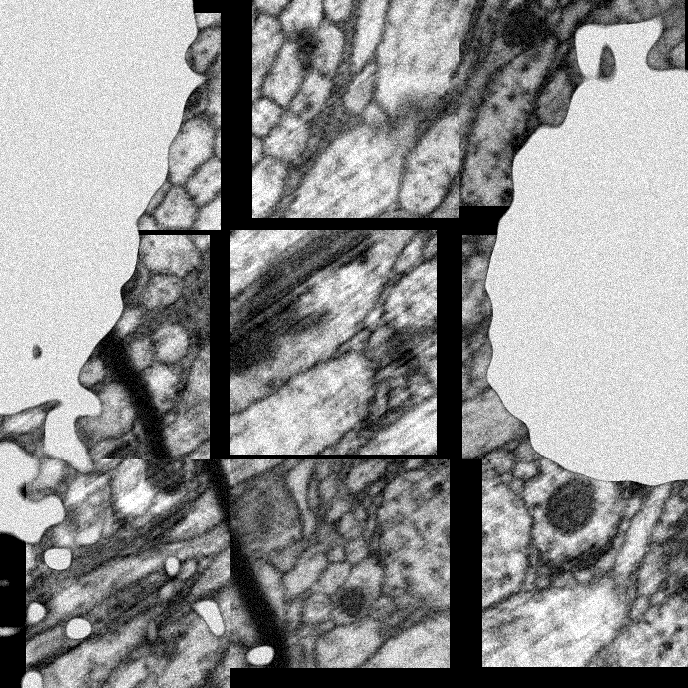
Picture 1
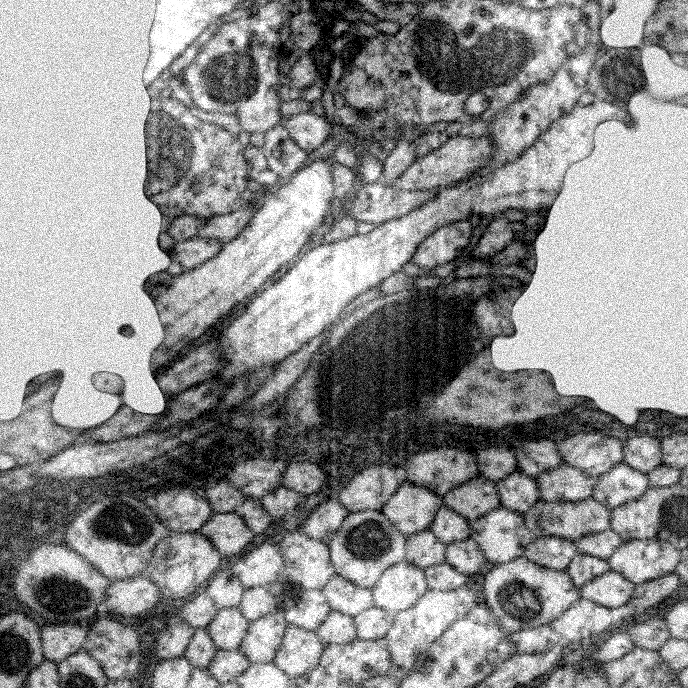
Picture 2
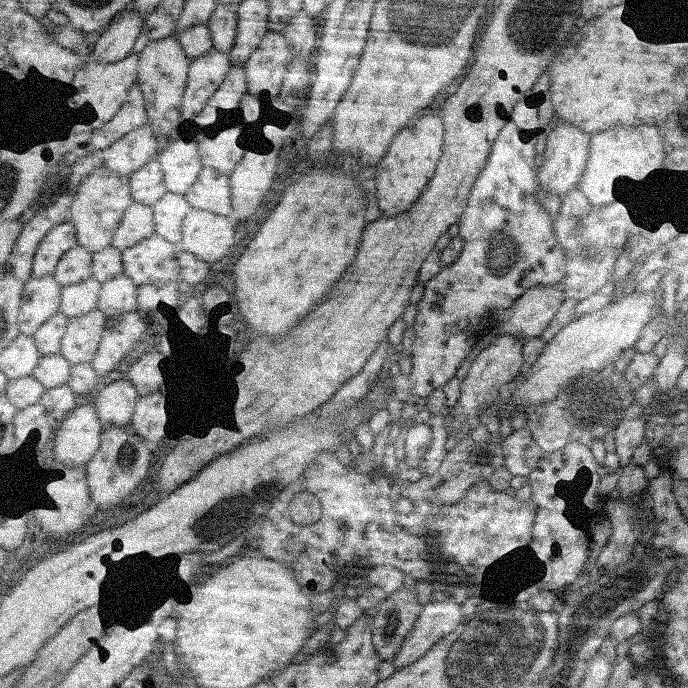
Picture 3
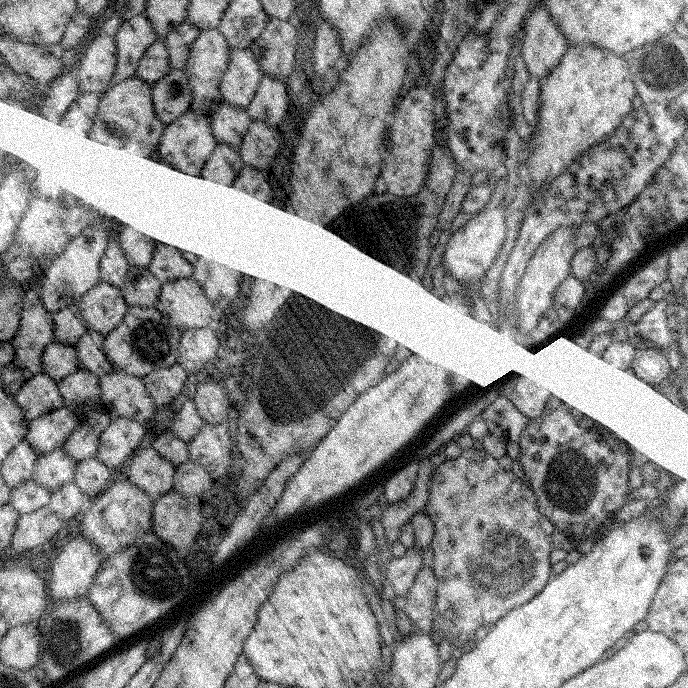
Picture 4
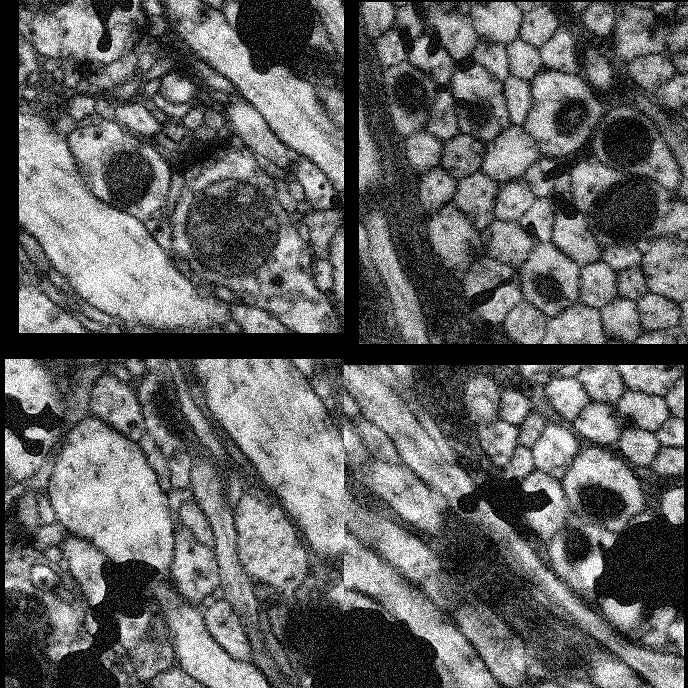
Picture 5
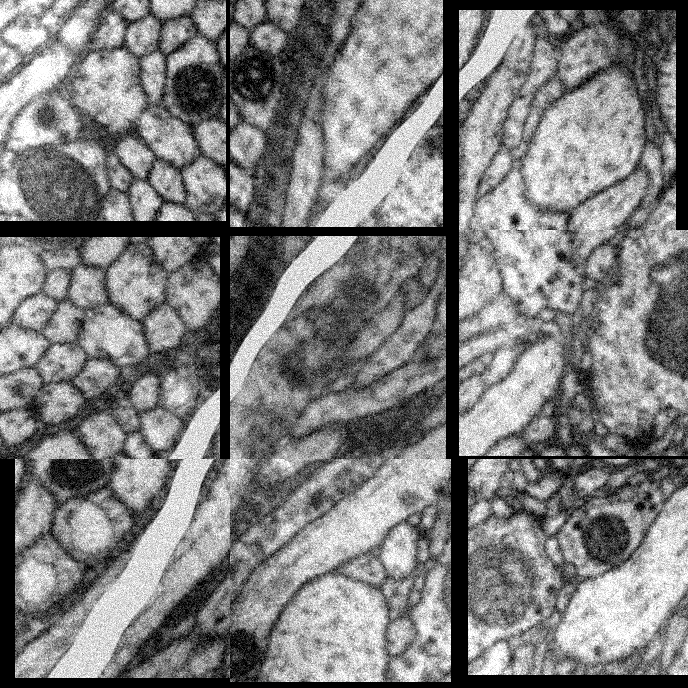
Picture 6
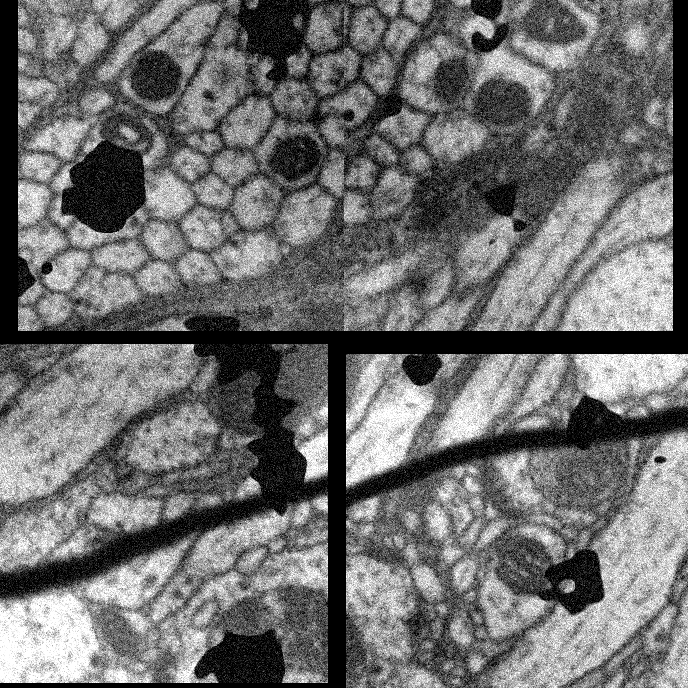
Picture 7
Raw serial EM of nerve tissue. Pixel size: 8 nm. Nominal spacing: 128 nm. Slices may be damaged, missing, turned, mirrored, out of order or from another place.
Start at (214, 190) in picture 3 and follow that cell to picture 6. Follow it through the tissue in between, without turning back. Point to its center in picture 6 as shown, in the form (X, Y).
(169, 180)

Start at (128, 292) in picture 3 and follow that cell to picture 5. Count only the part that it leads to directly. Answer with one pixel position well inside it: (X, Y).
(574, 334)

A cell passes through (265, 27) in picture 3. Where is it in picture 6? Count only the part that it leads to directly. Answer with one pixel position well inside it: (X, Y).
(194, 76)

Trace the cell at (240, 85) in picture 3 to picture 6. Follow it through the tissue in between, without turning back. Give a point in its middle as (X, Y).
(171, 140)

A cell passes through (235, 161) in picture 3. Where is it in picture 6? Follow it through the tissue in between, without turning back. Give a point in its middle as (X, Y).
(208, 187)

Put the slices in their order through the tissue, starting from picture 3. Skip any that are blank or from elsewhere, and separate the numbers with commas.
3, 1, 4, 2, 7, 5, 6

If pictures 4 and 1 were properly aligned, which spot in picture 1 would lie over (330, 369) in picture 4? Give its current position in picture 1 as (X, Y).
(295, 329)

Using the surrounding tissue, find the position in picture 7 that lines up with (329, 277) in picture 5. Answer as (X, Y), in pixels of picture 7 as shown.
(640, 410)

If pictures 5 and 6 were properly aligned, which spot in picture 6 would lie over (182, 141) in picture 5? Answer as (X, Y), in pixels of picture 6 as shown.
(553, 498)

